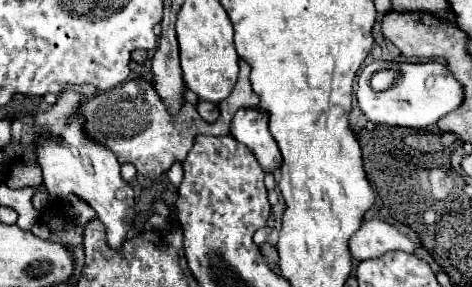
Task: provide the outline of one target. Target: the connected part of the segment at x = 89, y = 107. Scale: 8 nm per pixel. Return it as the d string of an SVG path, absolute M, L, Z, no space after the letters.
M240 59L238 83L232 95L220 103L220 117L214 123L206 123L192 103L184 103L178 113L170 113L152 81L146 81L142 77L128 79L128 83L92 97L84 105L84 117L86 131L102 145L110 147L120 163L130 161L132 165L136 165L138 173L154 177L166 173L176 159L184 161L198 135L228 135L234 113L242 107L258 107L258 103L260 99L250 85L250 65Z

